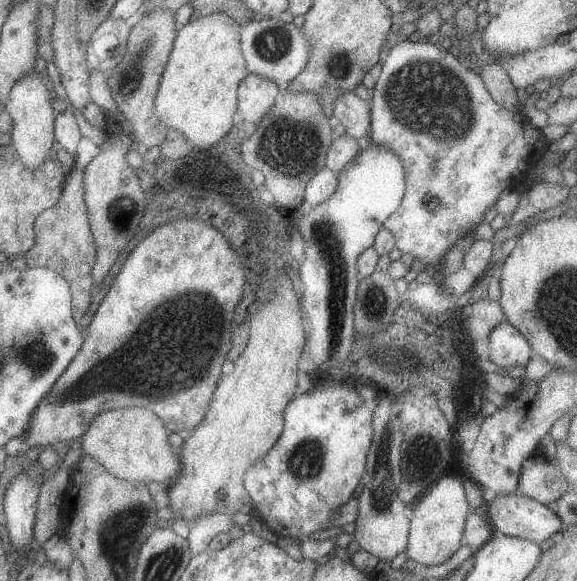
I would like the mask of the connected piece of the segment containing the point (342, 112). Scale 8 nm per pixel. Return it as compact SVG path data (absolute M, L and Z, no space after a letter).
M343 92L335 98L333 107L334 115L344 125L347 135L354 137L361 144L369 138L370 109L358 93Z

